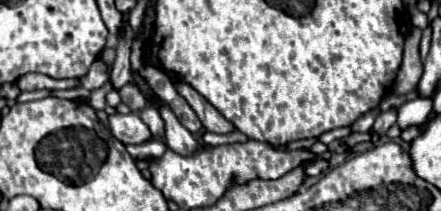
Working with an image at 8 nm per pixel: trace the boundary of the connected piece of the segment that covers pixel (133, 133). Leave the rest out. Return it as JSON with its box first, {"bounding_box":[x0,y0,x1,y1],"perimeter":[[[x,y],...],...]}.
{"bounding_box":[106,112,152,144],"perimeter":[[[114,112],[108,116],[106,126],[108,126],[110,134],[116,140],[120,140],[122,144],[142,144],[152,138],[152,132],[148,130],[148,126],[134,112],[132,114]]]}

